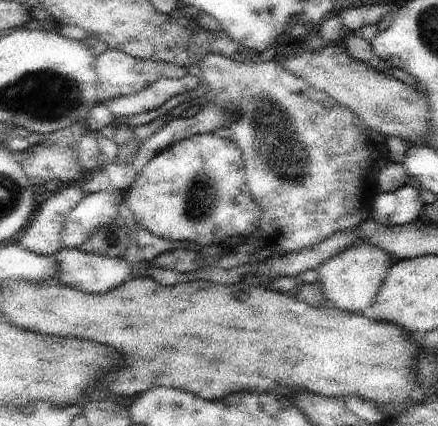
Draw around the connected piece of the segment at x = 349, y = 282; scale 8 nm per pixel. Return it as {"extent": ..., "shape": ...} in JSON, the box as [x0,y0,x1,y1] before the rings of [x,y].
{"extent":[317,241,394,314],"shape":[[[361,241],[351,247],[345,247],[341,253],[337,253],[321,267],[317,267],[317,273],[319,273],[317,283],[321,286],[321,291],[329,305],[335,305],[339,309],[352,313],[371,314],[377,293],[385,277],[389,275],[391,265],[394,265],[393,260],[394,258],[383,249]]]}

